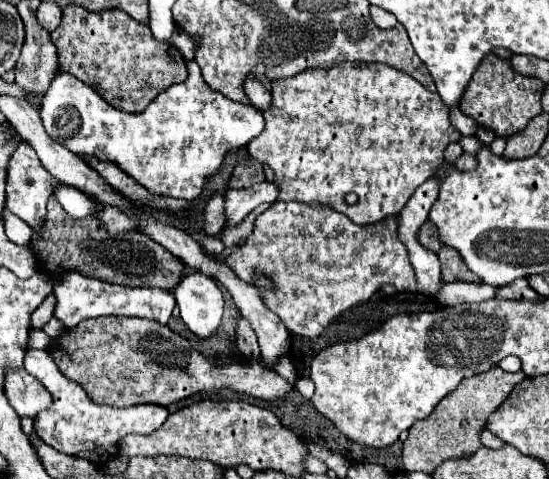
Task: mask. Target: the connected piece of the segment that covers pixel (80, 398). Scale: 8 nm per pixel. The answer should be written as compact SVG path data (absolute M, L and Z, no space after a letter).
M28 351L24 357L24 369L34 377L40 377L42 385L46 385L46 389L54 397L52 407L42 411L34 421L36 433L44 443L72 457L84 457L96 463L108 461L108 457L116 453L116 445L124 435L154 433L170 415L166 407L154 403L142 403L132 407L108 407L106 403L92 403L92 399L88 399L88 393L76 381L70 381L60 373L48 351Z

